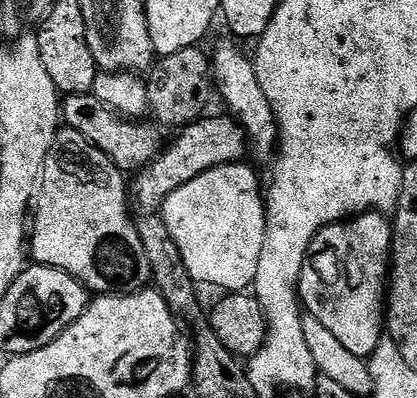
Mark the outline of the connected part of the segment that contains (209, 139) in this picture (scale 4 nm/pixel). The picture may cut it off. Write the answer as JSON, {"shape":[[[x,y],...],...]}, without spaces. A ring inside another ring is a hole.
{"shape":[[[204,116],[193,124],[182,127],[176,133],[179,135],[172,140],[171,147],[168,150],[167,147],[160,149],[158,156],[130,179],[129,202],[136,211],[139,209],[140,215],[159,214],[170,194],[177,192],[177,188],[189,184],[189,180],[197,180],[197,176],[206,170],[239,164],[244,161],[243,157],[248,157],[247,133],[239,127],[239,123],[230,116],[211,117]]]}

